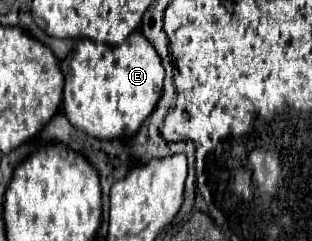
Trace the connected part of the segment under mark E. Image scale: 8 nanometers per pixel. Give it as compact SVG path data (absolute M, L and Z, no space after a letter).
M133 31L121 45L101 45L99 41L89 41L89 39L79 39L73 47L73 51L69 53L69 57L65 57L65 61L61 61L61 71L65 75L65 91L63 91L63 109L65 109L65 115L69 117L71 125L81 129L83 133L89 133L91 137L97 137L97 139L103 139L103 141L111 141L111 139L129 139L133 137L139 127L143 125L143 121L151 115L151 111L155 109L159 97L161 97L161 91L163 91L163 65L161 65L161 59L157 55L157 51L153 49L153 45L149 45L149 41L145 41L143 33L137 33Z

